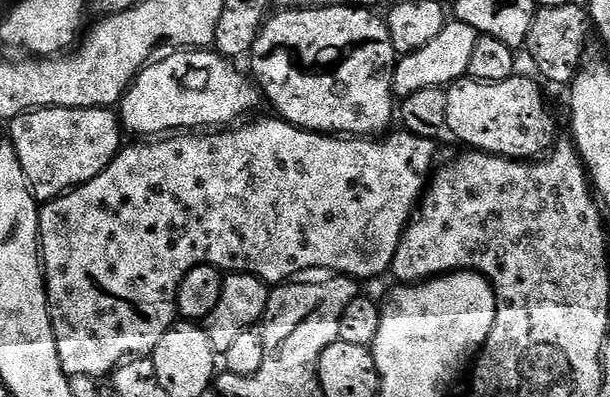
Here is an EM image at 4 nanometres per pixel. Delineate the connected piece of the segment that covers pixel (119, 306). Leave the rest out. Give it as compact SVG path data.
M282 118L240 123L226 130L210 134L171 134L154 142L143 142L140 148L124 147L115 161L104 172L55 200L48 200L39 209L39 246L41 267L47 285L47 309L51 315L57 354L68 377L110 377L111 373L128 358L143 358L155 351L157 342L165 338L167 329L177 320L175 295L189 270L202 264L211 264L224 274L244 272L261 278L268 286L278 286L296 279L298 272L311 272L314 268L331 268L332 273L349 276L356 282L375 280L387 276L399 249L403 232L420 207L425 191L425 177L432 171L431 156L436 141L426 140L406 130L392 131L391 140L379 138L340 138L335 134L308 132Z

